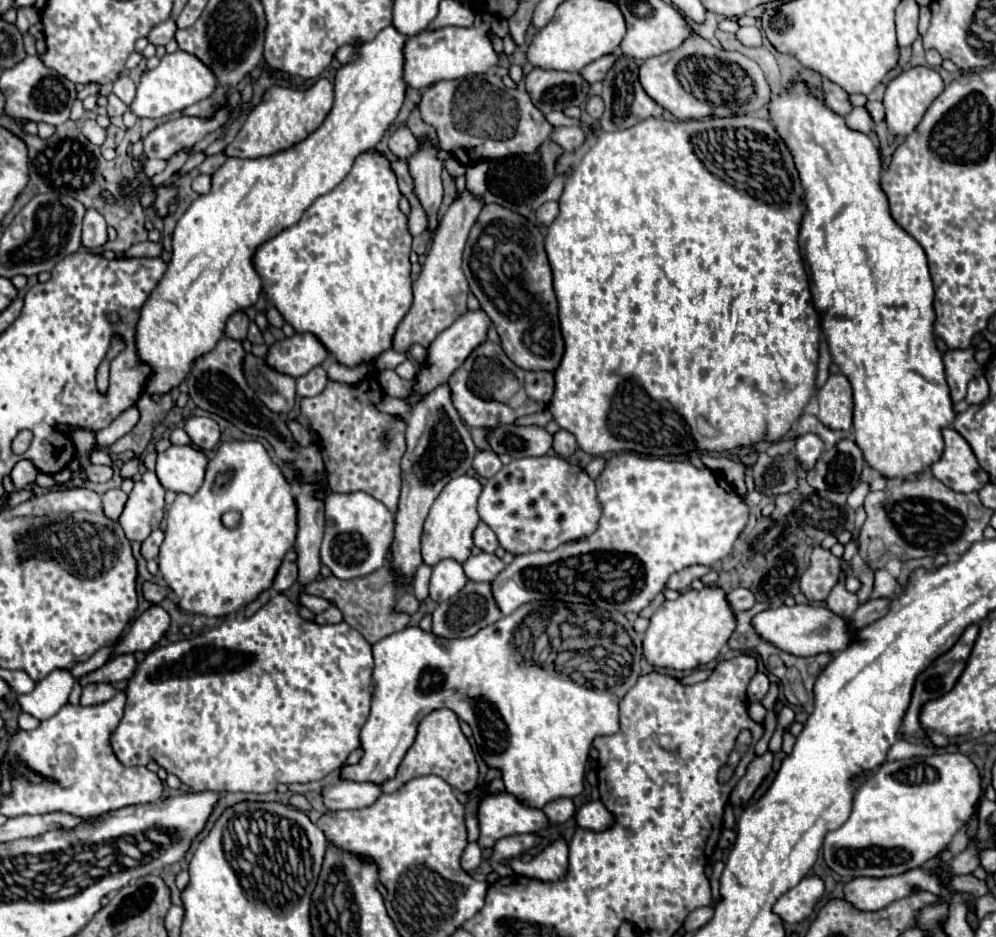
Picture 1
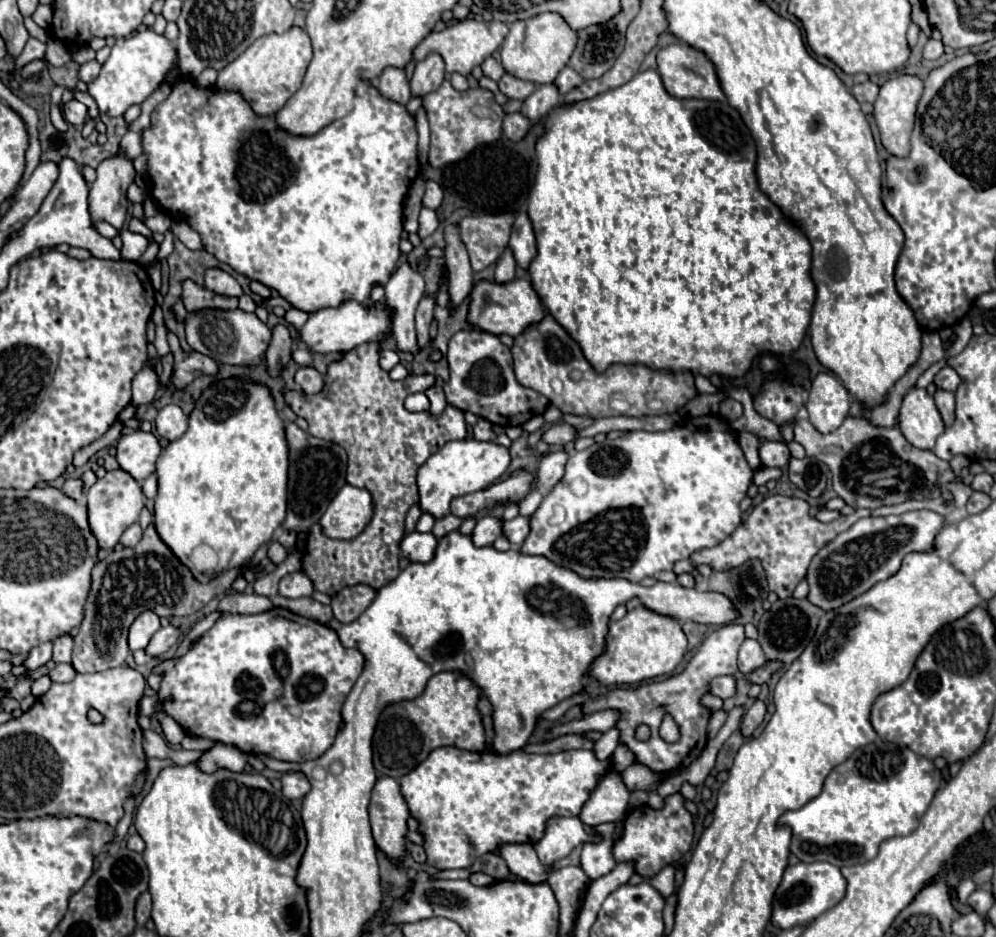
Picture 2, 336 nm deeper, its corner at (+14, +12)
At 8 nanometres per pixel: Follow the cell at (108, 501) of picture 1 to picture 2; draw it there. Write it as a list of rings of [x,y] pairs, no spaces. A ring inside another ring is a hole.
[[[69,477],[63,485],[63,493],[69,495],[71,499],[81,501],[83,499],[83,481],[79,477]]]

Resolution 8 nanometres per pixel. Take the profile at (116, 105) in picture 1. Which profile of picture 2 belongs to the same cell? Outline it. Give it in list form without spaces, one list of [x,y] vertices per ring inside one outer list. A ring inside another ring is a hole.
[[[89,61],[87,65],[83,65],[83,67],[79,69],[79,79],[81,79],[81,81],[85,81],[85,83],[95,81],[99,71],[101,71],[101,65],[99,65],[97,61]]]

